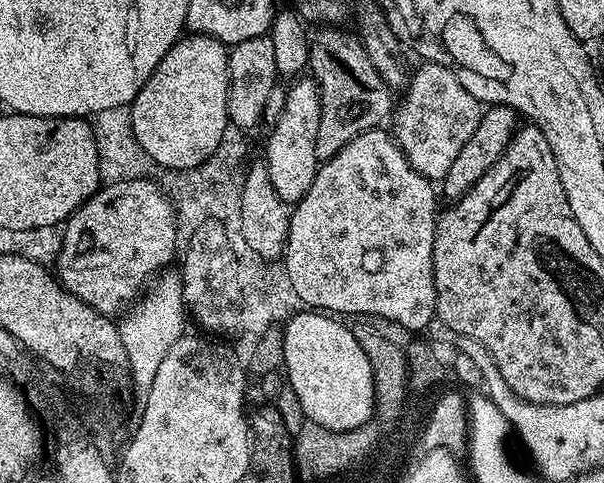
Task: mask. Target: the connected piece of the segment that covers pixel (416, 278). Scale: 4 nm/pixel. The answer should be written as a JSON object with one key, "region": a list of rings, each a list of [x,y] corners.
{"region":[[[382,127],[370,128],[367,132],[357,134],[357,138],[353,138],[353,142],[349,142],[340,152],[333,154],[333,158],[322,161],[315,170],[313,186],[309,186],[307,193],[301,197],[298,204],[294,205],[288,226],[285,267],[289,282],[296,290],[300,305],[311,310],[322,310],[327,314],[342,314],[344,317],[371,318],[367,316],[380,316],[381,319],[392,320],[393,323],[400,324],[403,328],[426,329],[431,321],[436,319],[435,279],[433,278],[433,238],[435,237],[435,221],[437,219],[435,192],[437,196],[436,185],[424,178],[417,170],[413,170],[413,166],[400,150],[395,137]]]}

